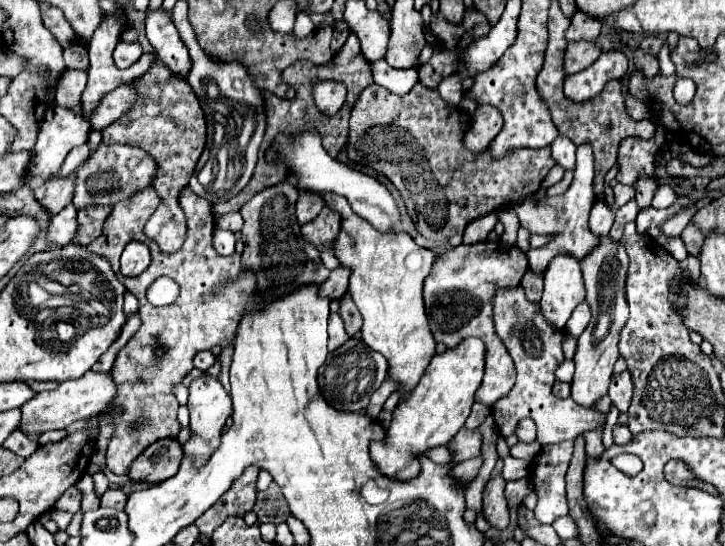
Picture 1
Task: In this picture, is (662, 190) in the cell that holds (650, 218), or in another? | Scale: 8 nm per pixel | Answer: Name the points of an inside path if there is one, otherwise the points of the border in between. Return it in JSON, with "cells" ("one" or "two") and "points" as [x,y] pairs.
{"cells":"two","points":[[651,206],[657,209],[667,209],[667,207],[670,207],[671,205],[673,205],[673,203],[676,203],[679,198]]}

